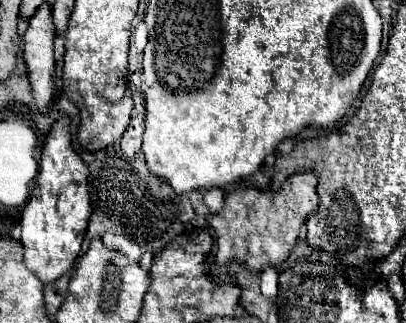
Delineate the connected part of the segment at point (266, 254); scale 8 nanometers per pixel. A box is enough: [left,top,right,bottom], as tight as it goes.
[209,174,317,274]

